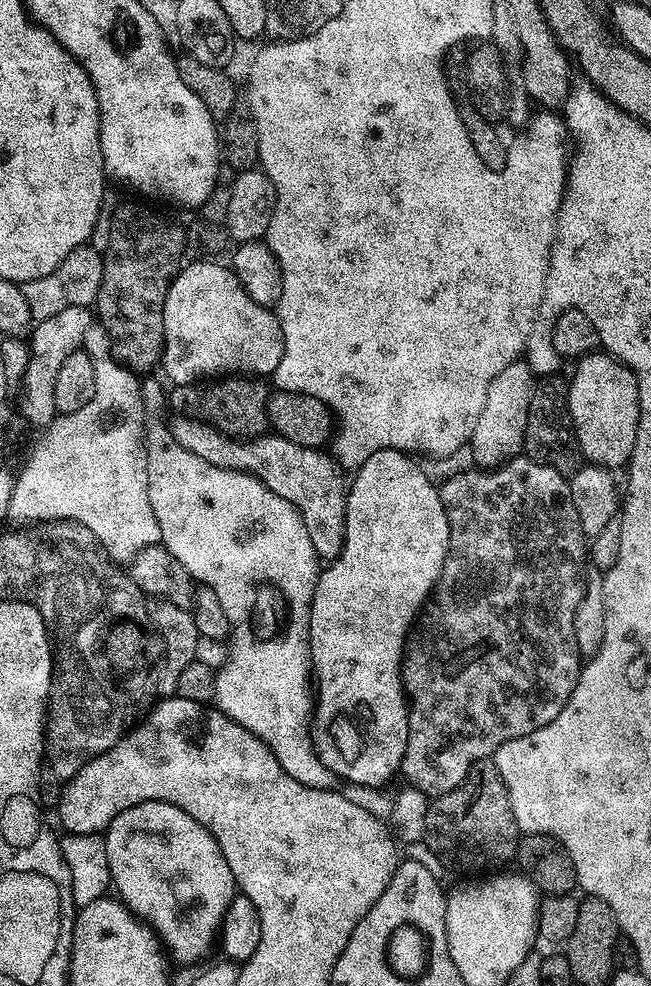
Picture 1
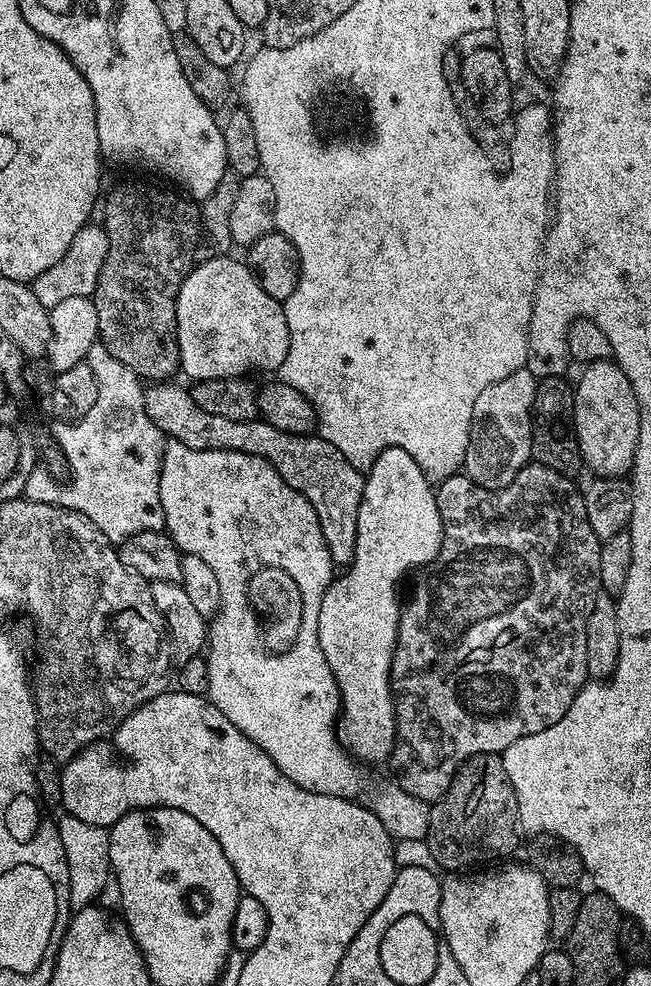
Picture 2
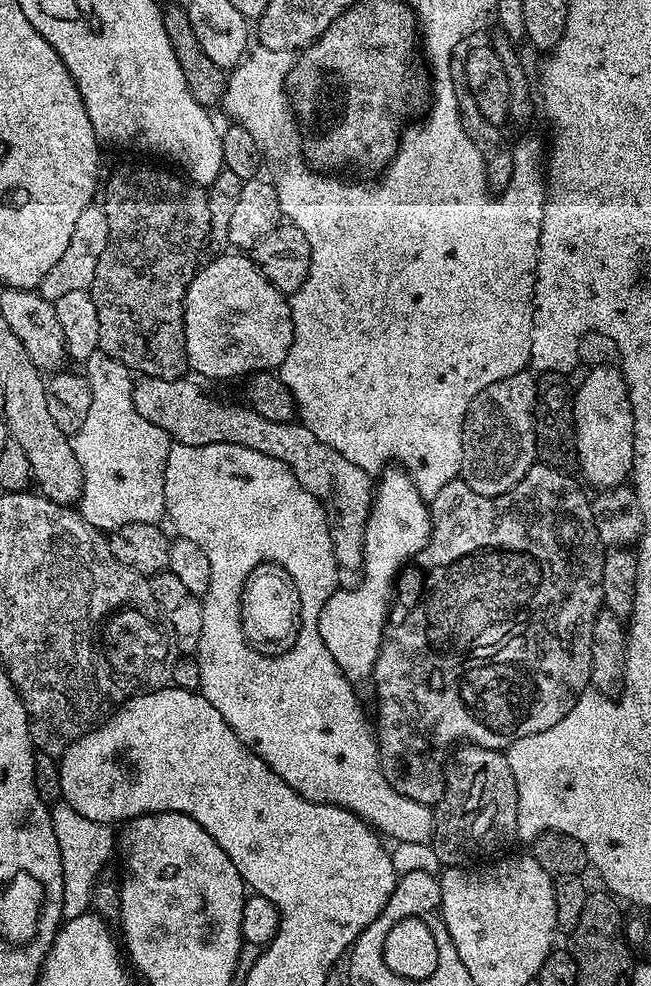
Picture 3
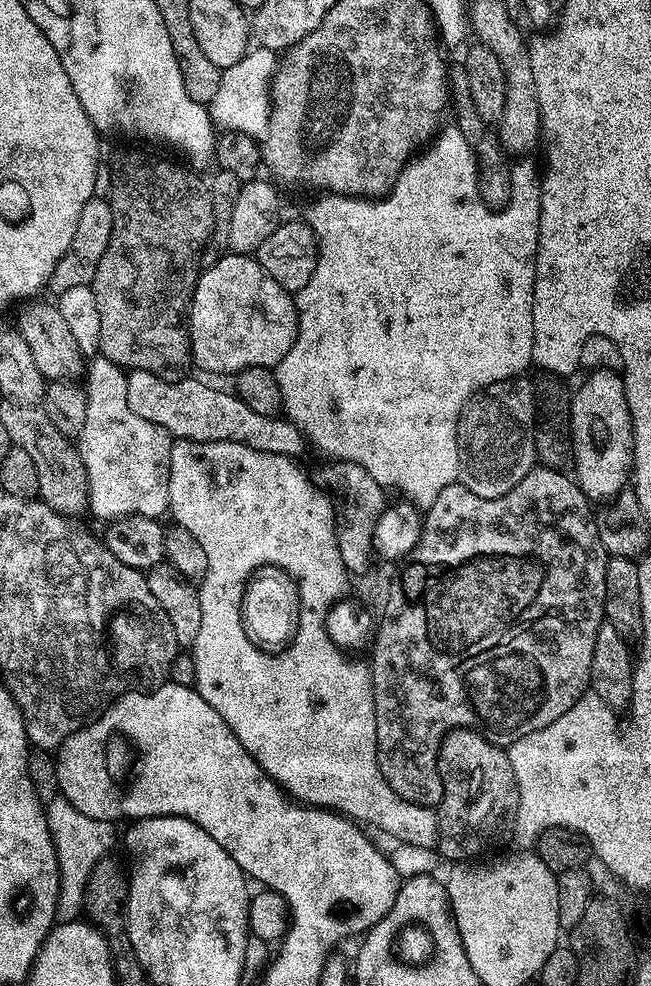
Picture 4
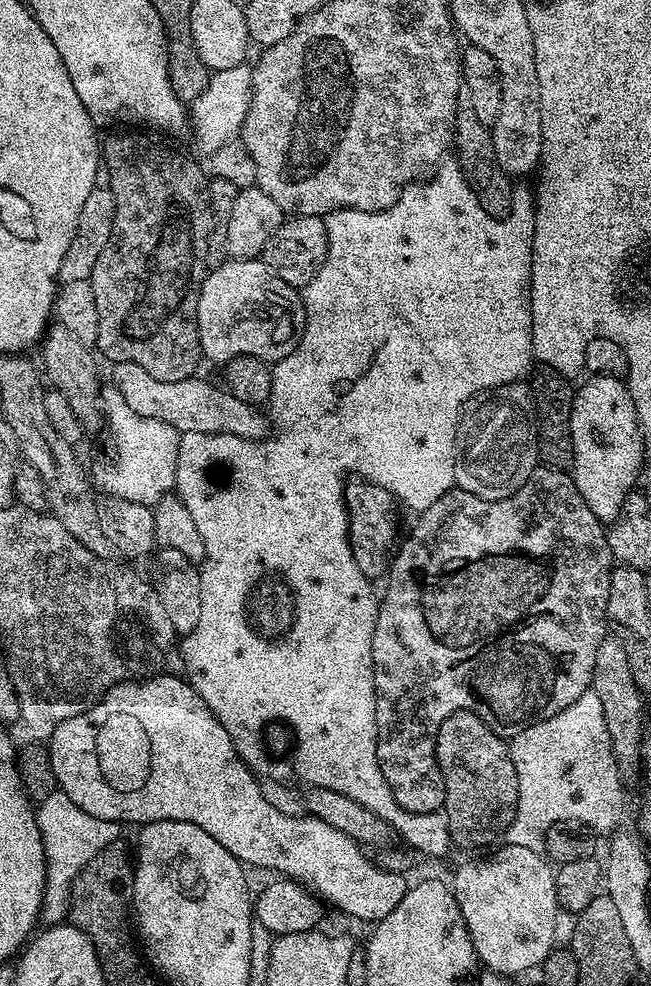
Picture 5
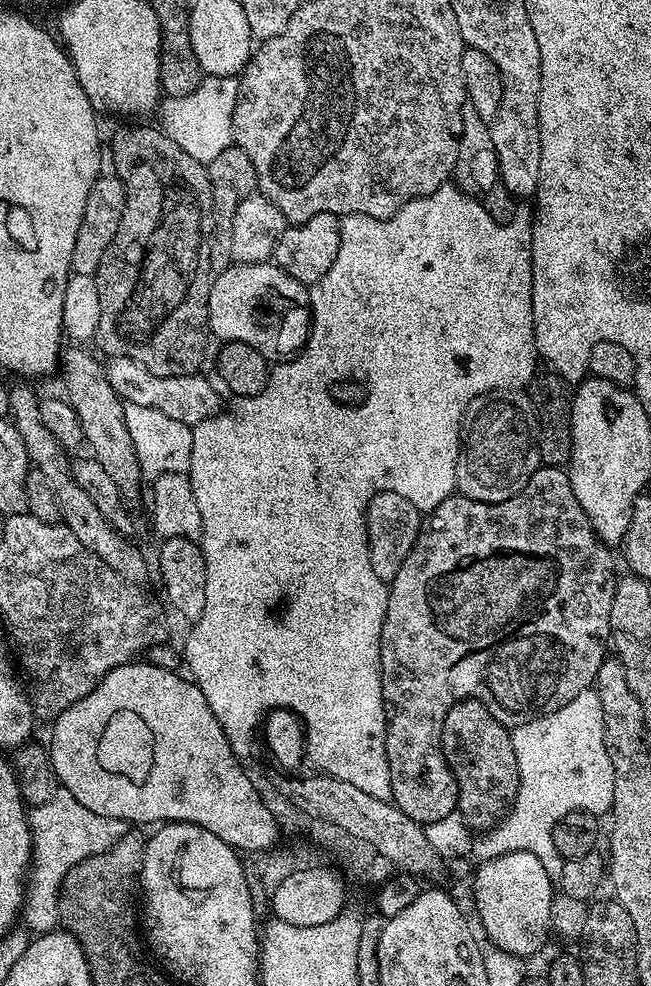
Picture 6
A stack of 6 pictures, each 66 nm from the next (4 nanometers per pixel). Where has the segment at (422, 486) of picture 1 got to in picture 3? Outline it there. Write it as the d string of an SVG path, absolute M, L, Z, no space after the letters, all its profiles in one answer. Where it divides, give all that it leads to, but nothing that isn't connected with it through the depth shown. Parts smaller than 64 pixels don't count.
M403 470L392 471L385 471L374 488L372 513L364 535L365 576L357 588L337 590L322 606L318 622L326 650L334 654L334 662L356 682L367 681L374 670L384 626L388 623L390 593L400 569L423 550L432 533L430 508L416 489L415 480Z

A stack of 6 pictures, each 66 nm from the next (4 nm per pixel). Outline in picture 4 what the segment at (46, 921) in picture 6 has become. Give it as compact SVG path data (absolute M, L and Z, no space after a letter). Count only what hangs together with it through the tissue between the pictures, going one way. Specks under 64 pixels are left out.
M58 794L53 800L47 801L48 829L52 835L58 870L60 871L60 890L56 902L56 919L59 923L69 924L71 920L81 915L84 907L84 891L86 882L99 860L105 859L112 848L112 843L117 843L117 825L110 820L89 818L82 814L82 810L74 810L70 802Z

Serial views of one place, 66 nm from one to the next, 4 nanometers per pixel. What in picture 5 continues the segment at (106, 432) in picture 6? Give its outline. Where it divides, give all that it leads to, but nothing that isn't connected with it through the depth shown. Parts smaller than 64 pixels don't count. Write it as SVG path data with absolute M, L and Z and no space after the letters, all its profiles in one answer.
M58 322L49 323L47 333L39 345L39 352L41 360L39 363L42 365L47 383L55 391L66 394L66 402L70 402L74 414L78 414L80 423L88 430L98 427L99 424L101 427L102 413L98 401L102 381L100 381L100 368L96 365L97 353L89 345L78 342L78 337Z

